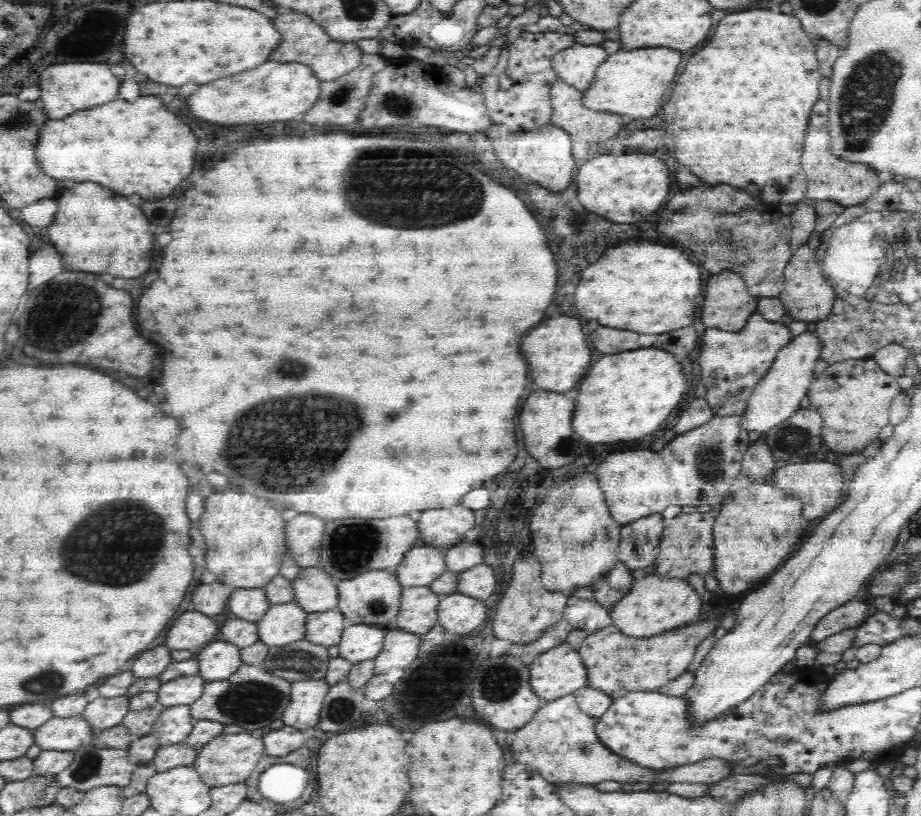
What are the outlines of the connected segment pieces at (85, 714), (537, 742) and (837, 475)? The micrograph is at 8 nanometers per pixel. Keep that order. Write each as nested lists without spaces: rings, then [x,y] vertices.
[[[128,695],[98,697],[88,702],[80,716],[88,721],[92,730],[104,730],[121,723],[129,711],[128,700]]]
[[[572,692],[565,693],[564,696],[556,697],[554,700],[545,701],[544,704],[534,714],[532,720],[529,720],[524,726],[514,730],[514,739],[512,740],[511,750],[514,758],[526,764],[526,770],[542,775],[548,782],[556,786],[594,786],[599,782],[614,780],[614,782],[649,782],[660,784],[660,782],[669,783],[702,783],[710,784],[716,780],[722,780],[730,775],[731,765],[724,763],[720,759],[696,760],[688,764],[676,765],[676,768],[670,769],[670,766],[664,768],[650,768],[646,764],[640,764],[639,761],[630,760],[626,756],[620,756],[610,750],[595,729],[598,717],[591,713],[584,712],[579,707],[579,701]]]
[[[798,462],[790,463],[775,470],[773,479],[782,490],[796,494],[804,502],[804,516],[806,518],[820,518],[828,515],[842,502],[842,486],[844,478],[836,464],[832,462]]]

